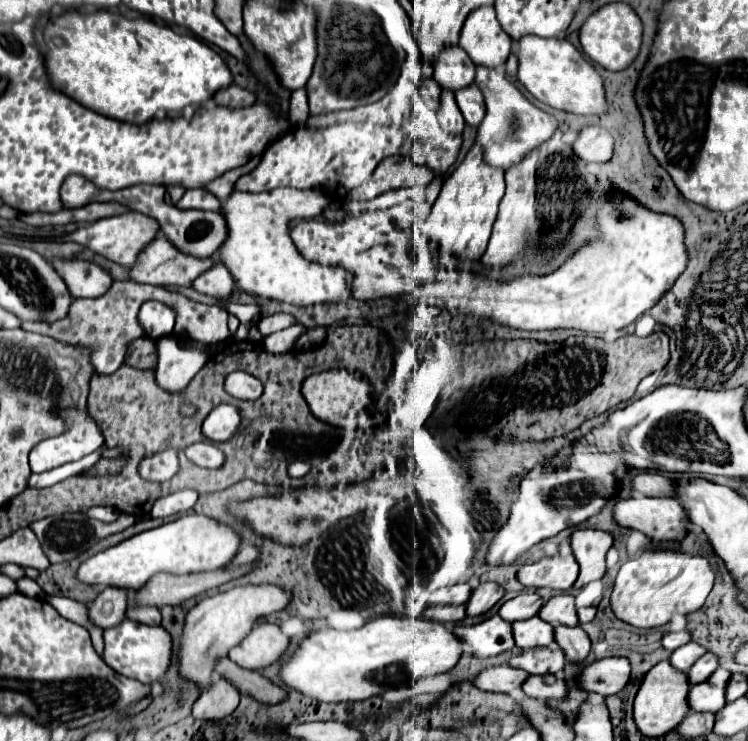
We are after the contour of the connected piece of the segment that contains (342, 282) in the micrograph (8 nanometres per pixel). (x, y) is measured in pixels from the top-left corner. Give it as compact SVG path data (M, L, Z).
M276 188L271 193L232 192L222 206L228 236L218 250L218 258L232 274L236 290L294 306L346 302L352 296L352 274L342 266L326 266L306 260L288 236L288 222L292 218L318 216L328 204L330 198L320 190Z

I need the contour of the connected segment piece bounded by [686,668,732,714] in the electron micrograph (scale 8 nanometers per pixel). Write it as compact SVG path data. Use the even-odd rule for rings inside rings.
M718 668L708 680L696 684L690 688L686 700L688 700L688 708L692 712L712 712L716 714L724 704L724 680L728 680L728 676L732 676L728 670Z

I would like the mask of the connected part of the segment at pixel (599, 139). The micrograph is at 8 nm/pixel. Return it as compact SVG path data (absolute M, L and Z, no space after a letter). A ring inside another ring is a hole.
M584 126L572 144L578 158L586 162L604 162L612 156L612 136L602 126Z

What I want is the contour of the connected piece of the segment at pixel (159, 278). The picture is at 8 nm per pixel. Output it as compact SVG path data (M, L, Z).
M164 234L156 238L138 254L136 264L128 268L130 280L154 286L190 286L196 276L208 268L208 260L190 258L178 252Z

